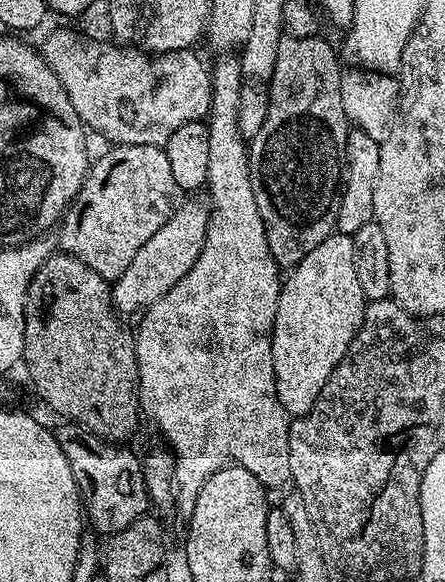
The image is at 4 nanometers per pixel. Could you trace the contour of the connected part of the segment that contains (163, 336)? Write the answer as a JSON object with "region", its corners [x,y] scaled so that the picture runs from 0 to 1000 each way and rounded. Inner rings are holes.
{"region":[[[503,93],[483,112],[474,112],[476,125],[476,187],[467,191],[463,211],[472,230],[472,273],[467,277],[465,335],[472,338],[472,363],[467,366],[467,400],[463,416],[454,423],[454,436],[445,436],[445,450],[427,457],[416,474],[373,503],[357,509],[346,521],[333,524],[328,534],[312,545],[315,565],[303,565],[306,613],[310,615],[310,649],[315,651],[315,699],[321,713],[333,715],[360,734],[364,747],[378,754],[375,768],[391,785],[391,873],[407,880],[413,890],[436,883],[436,863],[445,863],[445,849],[454,835],[490,808],[501,804],[535,802],[562,808],[580,828],[589,828],[596,840],[629,838],[656,823],[652,808],[652,753],[647,732],[652,716],[640,708],[634,691],[625,691],[625,670],[616,649],[616,622],[611,620],[611,562],[616,560],[616,540],[625,533],[625,512],[634,486],[634,467],[620,445],[607,436],[598,416],[598,395],[589,381],[589,368],[580,368],[580,347],[571,347],[571,320],[562,320],[562,292],[557,290],[557,247],[548,232],[535,223],[535,182],[544,162],[544,148],[553,143],[553,132],[539,112],[537,95]]]}

